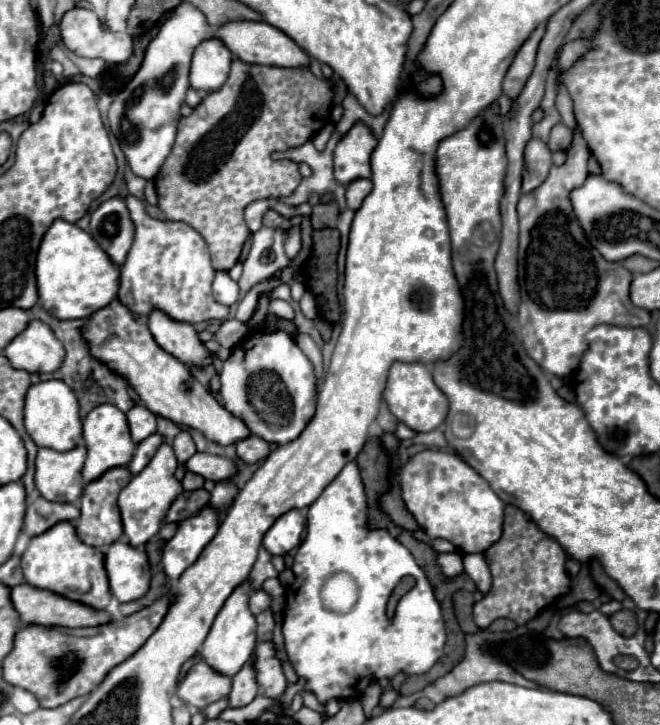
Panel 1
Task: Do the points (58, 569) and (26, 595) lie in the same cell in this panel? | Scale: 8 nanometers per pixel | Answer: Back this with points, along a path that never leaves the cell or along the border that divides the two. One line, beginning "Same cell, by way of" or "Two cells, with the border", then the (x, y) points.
Two cells, with the border (23, 583), (37, 589), (49, 590), (54, 594), (58, 594), (58, 596), (68, 598), (69, 601), (85, 604), (89, 606), (89, 609), (104, 611)

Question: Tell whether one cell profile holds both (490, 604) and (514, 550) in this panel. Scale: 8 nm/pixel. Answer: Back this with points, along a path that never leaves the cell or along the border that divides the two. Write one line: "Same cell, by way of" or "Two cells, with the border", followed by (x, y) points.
Same cell, by way of (510, 578)

